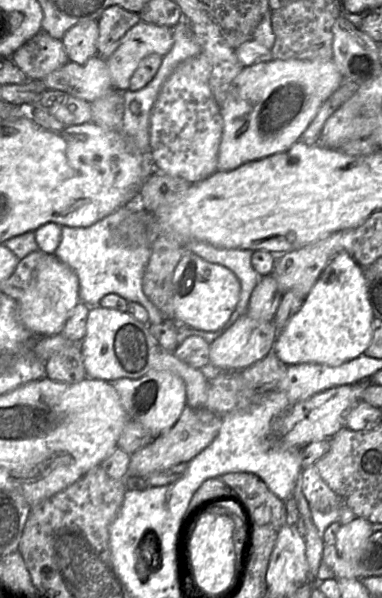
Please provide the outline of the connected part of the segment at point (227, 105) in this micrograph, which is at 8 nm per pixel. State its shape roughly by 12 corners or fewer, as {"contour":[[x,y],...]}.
{"contour":[[333,60],[244,67],[217,171],[283,152],[345,80]]}

